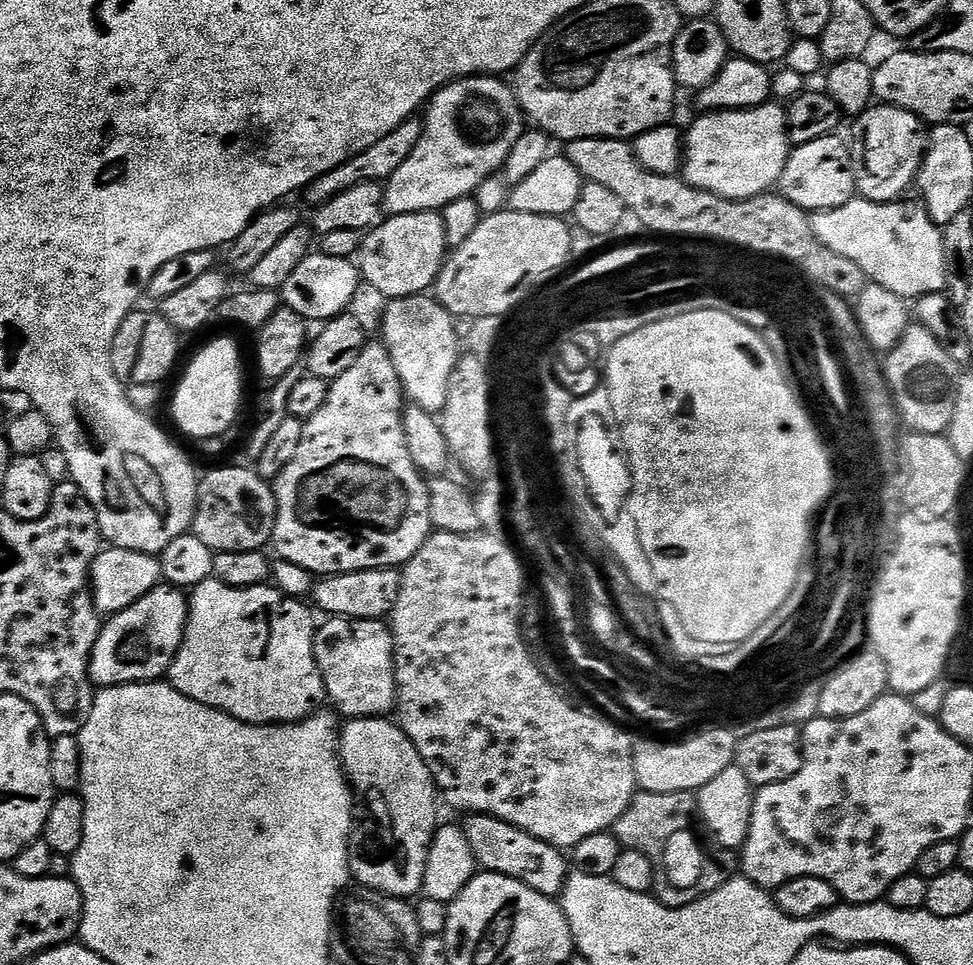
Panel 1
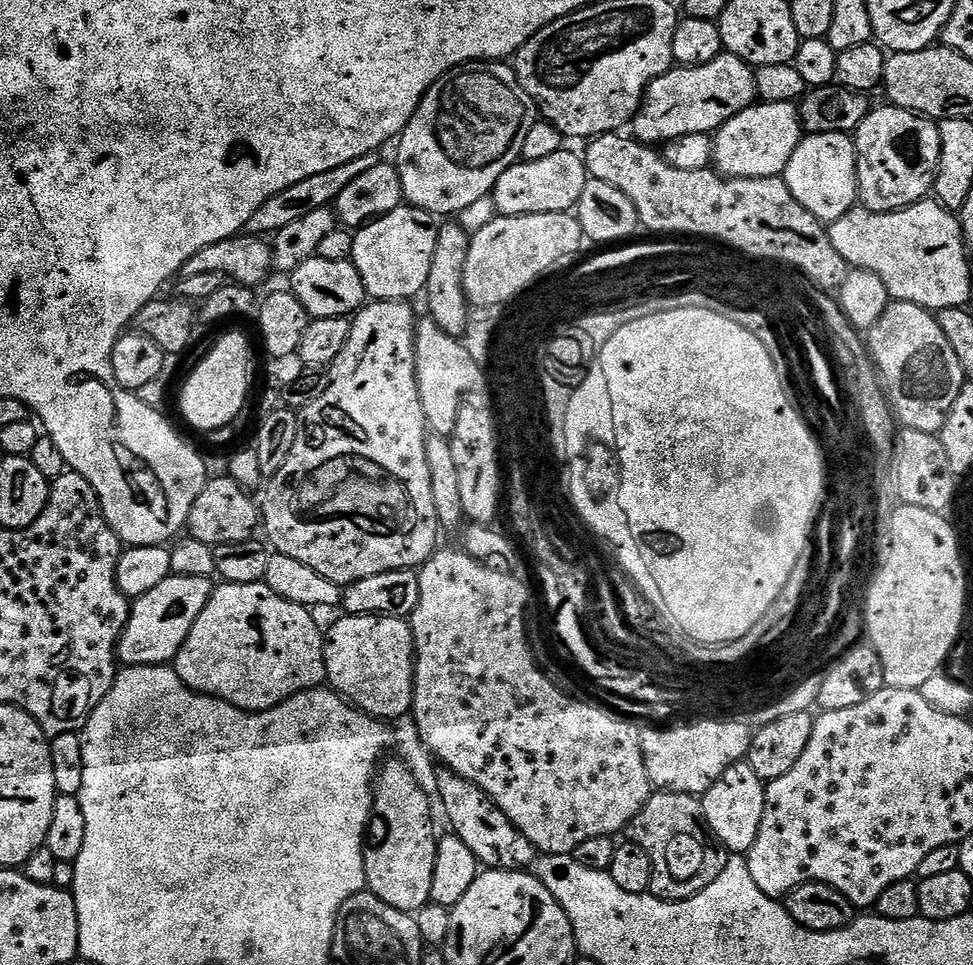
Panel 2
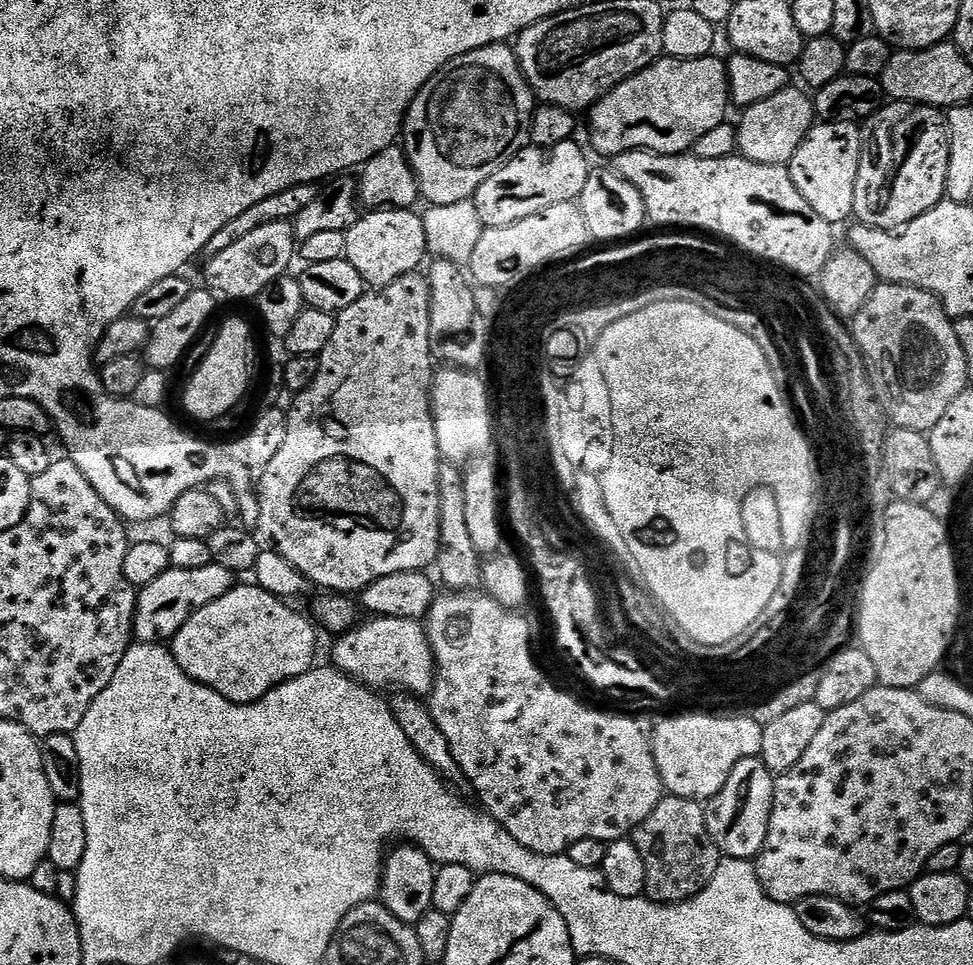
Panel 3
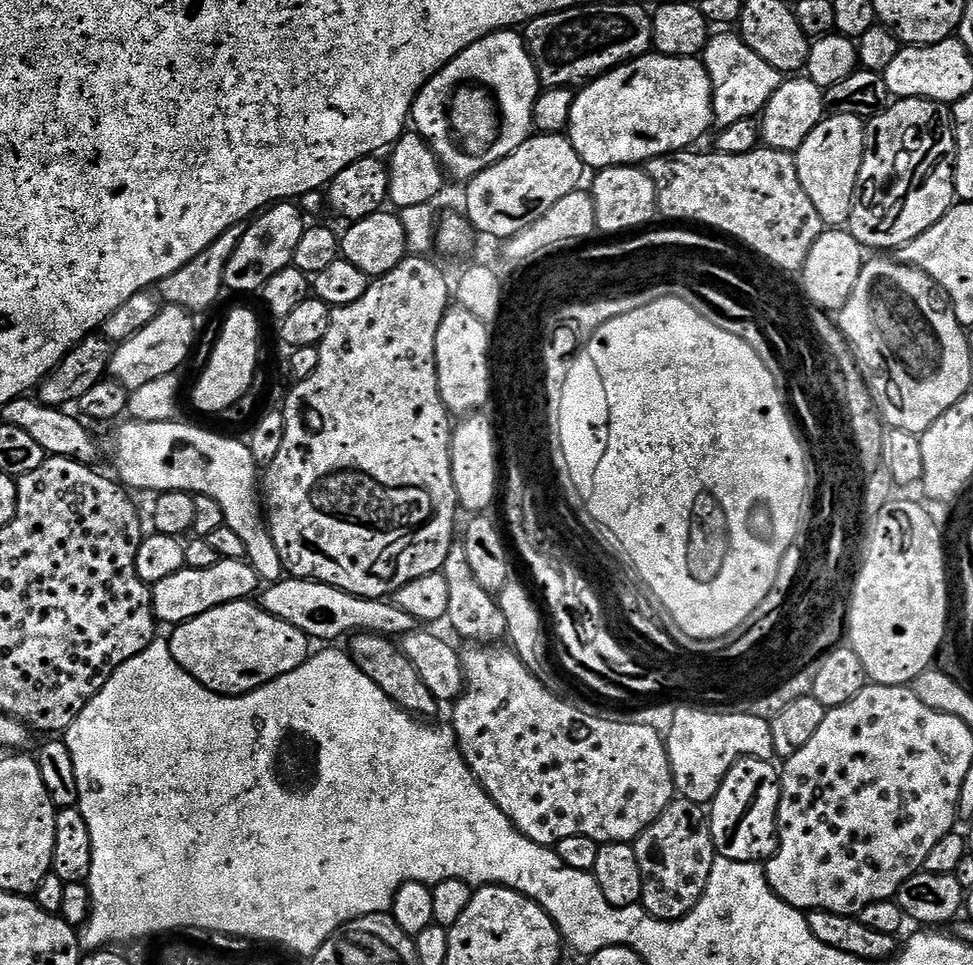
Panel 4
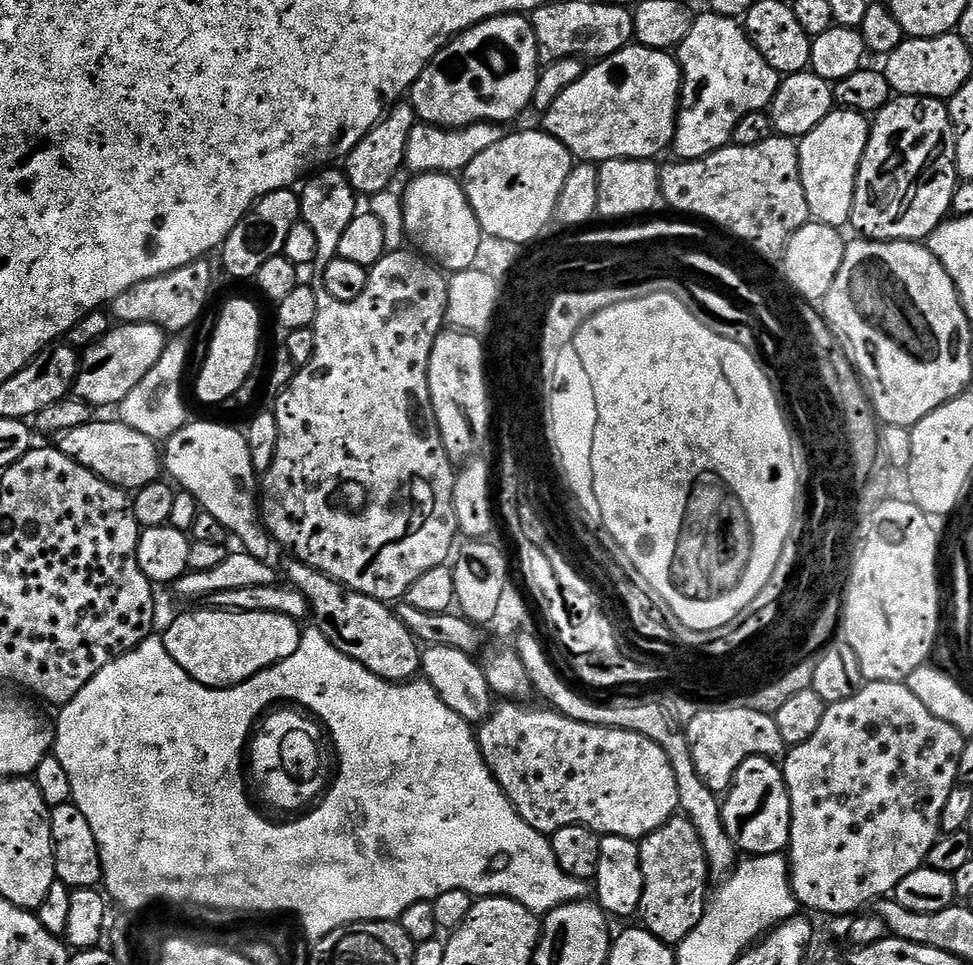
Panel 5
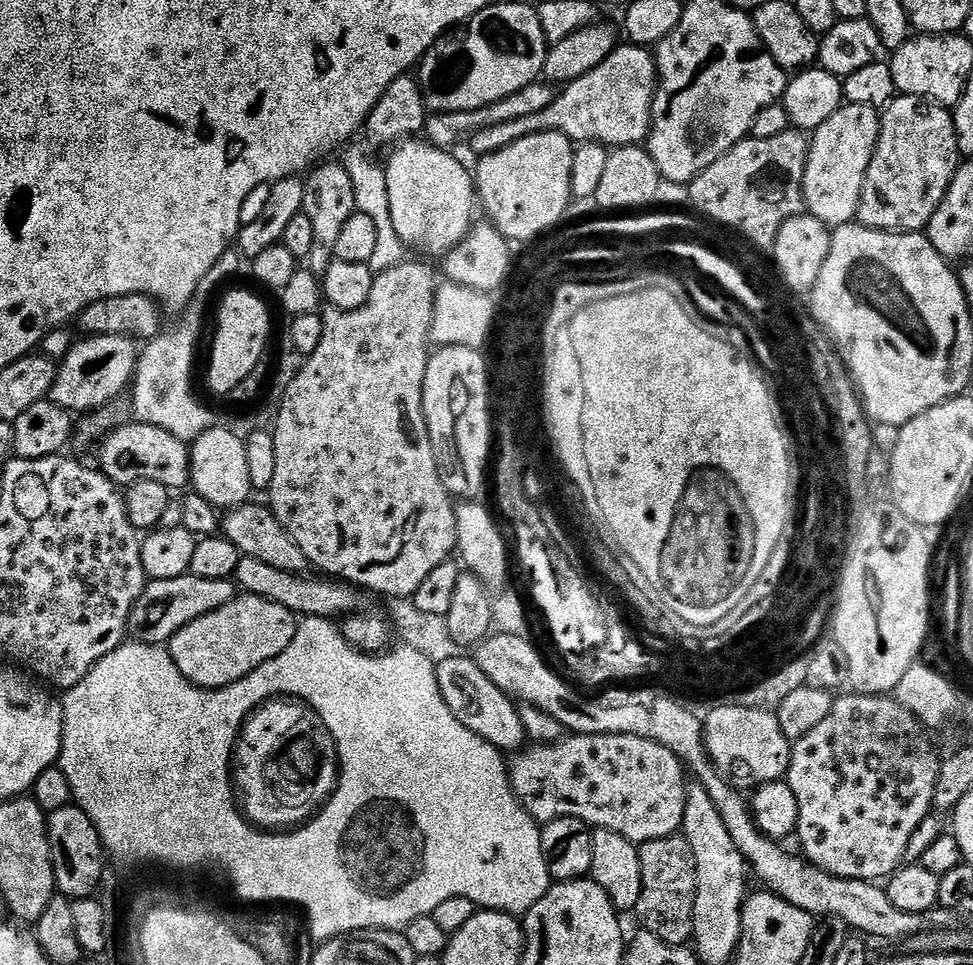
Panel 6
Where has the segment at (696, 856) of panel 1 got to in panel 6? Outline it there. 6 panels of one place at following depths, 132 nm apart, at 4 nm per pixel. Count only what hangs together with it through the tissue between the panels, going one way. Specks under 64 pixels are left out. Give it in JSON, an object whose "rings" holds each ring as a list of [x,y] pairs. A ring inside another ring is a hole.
{"rings":[[[682,834],[651,840],[639,845],[642,862],[642,895],[634,917],[643,931],[662,938],[667,944],[687,945],[694,930],[694,894],[696,893],[696,863],[694,850]]]}

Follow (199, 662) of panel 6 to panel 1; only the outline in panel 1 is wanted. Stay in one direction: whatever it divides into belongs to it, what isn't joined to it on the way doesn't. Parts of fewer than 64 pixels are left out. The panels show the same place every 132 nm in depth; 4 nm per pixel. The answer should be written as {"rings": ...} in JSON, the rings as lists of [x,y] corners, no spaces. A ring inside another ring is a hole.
{"rings":[[[215,578],[202,582],[198,587],[191,589],[188,601],[188,625],[184,631],[180,649],[176,652],[174,662],[168,667],[167,683],[182,694],[186,694],[186,698],[194,698],[194,702],[202,702],[206,706],[217,708],[219,712],[230,714],[235,720],[240,720],[244,724],[297,724],[299,720],[304,720],[307,716],[316,715],[317,712],[321,711],[323,704],[320,703],[325,703],[326,693],[320,667],[314,658],[314,642],[316,641],[318,620],[312,617],[313,609],[311,607],[308,609],[304,604],[307,603],[285,596],[275,586],[235,588]]]}

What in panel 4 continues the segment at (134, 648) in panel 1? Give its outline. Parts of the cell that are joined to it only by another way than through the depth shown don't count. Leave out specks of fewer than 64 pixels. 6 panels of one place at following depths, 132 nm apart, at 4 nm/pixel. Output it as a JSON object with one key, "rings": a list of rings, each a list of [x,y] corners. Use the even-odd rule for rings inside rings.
{"rings":[[[221,559],[214,566],[206,566],[206,570],[194,570],[186,566],[178,574],[170,574],[170,578],[162,578],[162,582],[151,585],[152,608],[161,625],[184,624],[190,618],[198,618],[198,614],[206,614],[206,610],[255,597],[258,592],[256,584],[257,574],[247,559]]]}

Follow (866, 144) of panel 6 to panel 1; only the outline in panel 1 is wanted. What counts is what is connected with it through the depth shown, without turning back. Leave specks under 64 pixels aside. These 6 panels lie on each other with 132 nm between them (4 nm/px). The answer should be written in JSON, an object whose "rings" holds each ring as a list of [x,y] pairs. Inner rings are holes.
{"rings":[[[839,135],[818,138],[818,142],[797,144],[788,153],[786,170],[782,170],[779,191],[794,206],[805,212],[825,212],[838,206],[846,206],[857,195],[856,169],[857,161],[854,152],[840,141]]]}

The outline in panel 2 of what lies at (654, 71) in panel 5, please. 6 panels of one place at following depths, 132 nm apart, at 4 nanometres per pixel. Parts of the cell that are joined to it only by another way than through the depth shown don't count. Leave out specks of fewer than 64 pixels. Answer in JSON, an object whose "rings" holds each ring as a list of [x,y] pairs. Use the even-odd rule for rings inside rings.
{"rings":[[[721,54],[693,68],[673,66],[645,92],[640,109],[630,121],[631,135],[642,144],[663,146],[686,134],[712,134],[756,99],[756,73],[751,64],[737,56]]]}

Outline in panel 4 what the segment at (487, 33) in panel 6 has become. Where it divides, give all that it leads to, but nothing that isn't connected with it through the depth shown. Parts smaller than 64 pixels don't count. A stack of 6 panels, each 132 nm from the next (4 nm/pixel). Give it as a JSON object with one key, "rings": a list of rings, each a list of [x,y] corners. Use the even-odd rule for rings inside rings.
{"rings":[[[501,30],[499,32],[489,32],[478,42],[471,44],[466,50],[462,50],[456,55],[440,73],[424,82],[424,87],[416,95],[416,101],[412,104],[411,123],[414,125],[415,131],[420,133],[420,137],[432,147],[432,153],[440,160],[440,166],[444,169],[449,177],[452,176],[461,182],[467,182],[476,176],[482,170],[486,170],[490,166],[494,166],[502,158],[506,158],[510,154],[514,154],[514,150],[518,150],[518,146],[522,146],[522,142],[526,142],[529,136],[533,135],[532,115],[534,114],[534,106],[537,98],[540,97],[542,85],[536,67],[532,61],[532,56],[528,53],[528,45],[523,35],[519,36],[516,30]]]}

